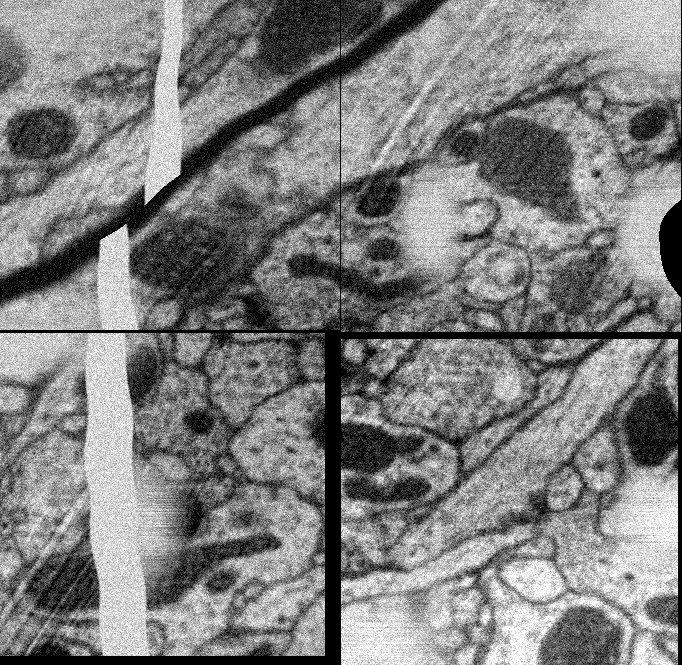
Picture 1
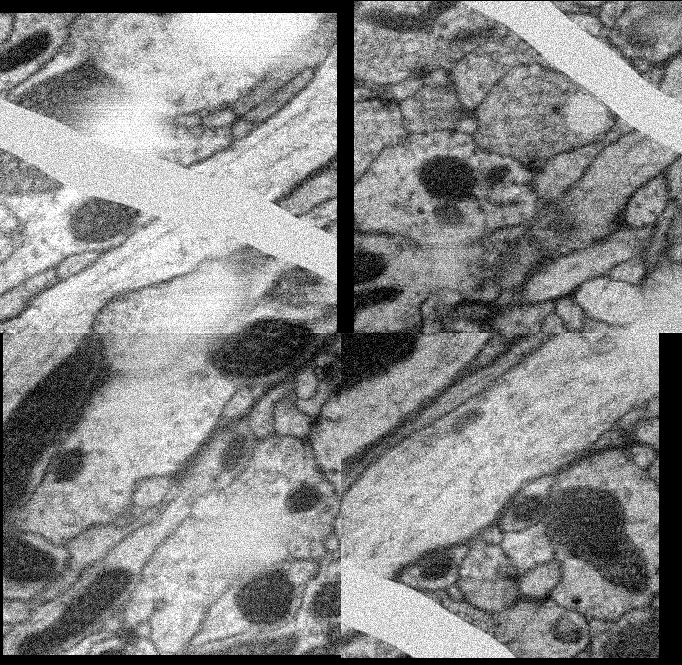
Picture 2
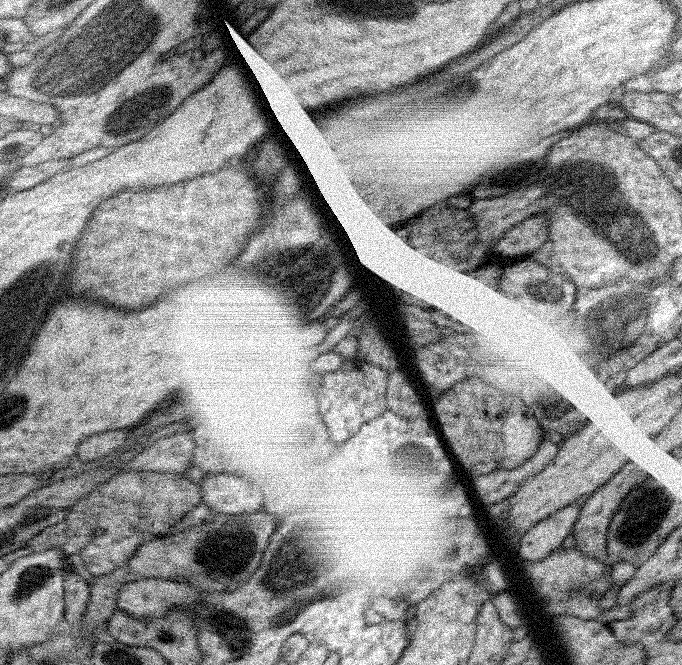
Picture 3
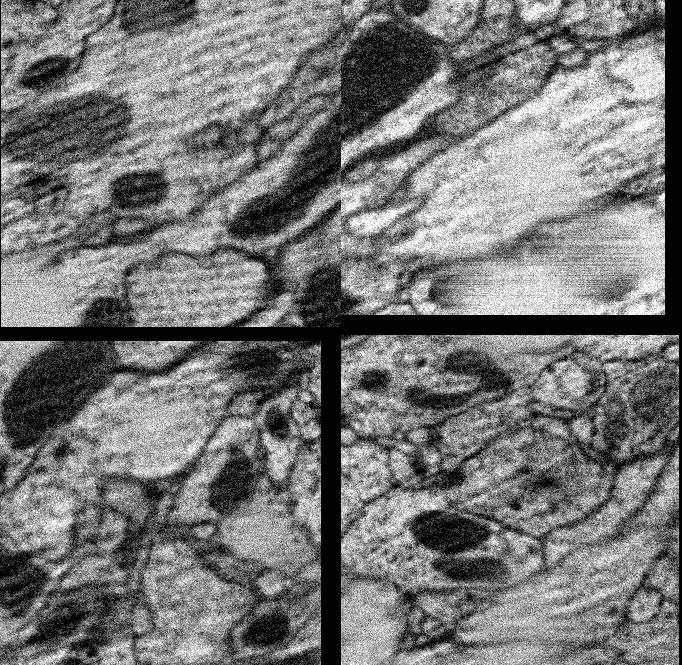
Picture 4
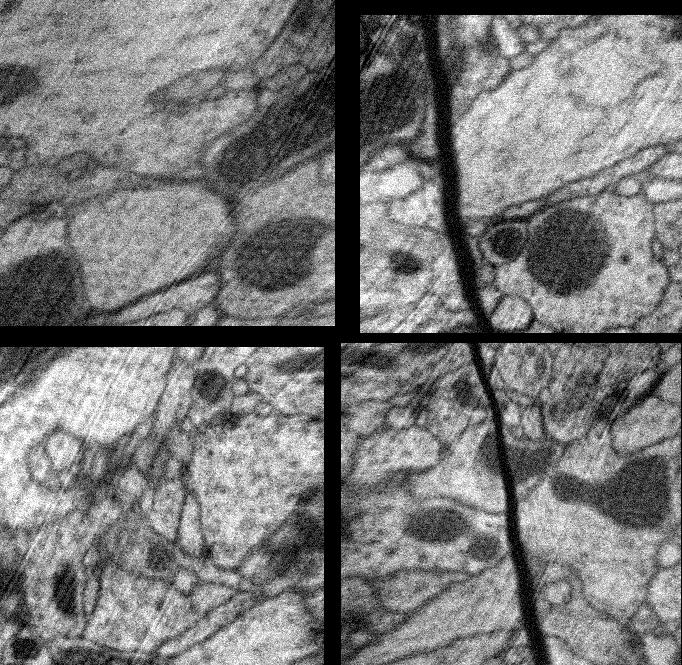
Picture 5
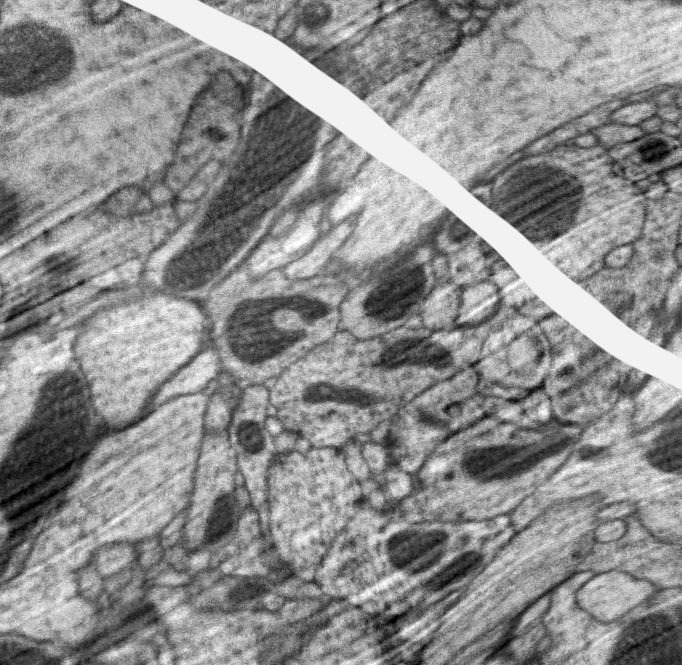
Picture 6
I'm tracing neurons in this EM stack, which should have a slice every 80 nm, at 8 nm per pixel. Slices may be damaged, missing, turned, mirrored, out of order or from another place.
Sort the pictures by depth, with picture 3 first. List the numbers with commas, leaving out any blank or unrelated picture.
3, 2, 1, 4, 6, 5

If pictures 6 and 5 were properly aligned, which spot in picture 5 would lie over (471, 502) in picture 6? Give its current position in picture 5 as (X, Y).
(490, 489)

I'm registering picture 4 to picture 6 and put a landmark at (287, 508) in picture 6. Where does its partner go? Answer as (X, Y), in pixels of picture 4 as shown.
(303, 492)

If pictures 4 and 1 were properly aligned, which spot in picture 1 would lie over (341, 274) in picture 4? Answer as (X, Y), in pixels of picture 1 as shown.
(260, 178)

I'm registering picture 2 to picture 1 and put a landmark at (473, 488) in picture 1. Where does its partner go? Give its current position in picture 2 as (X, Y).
(556, 214)

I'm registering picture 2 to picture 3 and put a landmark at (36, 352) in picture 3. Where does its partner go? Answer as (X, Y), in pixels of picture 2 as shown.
(83, 419)

